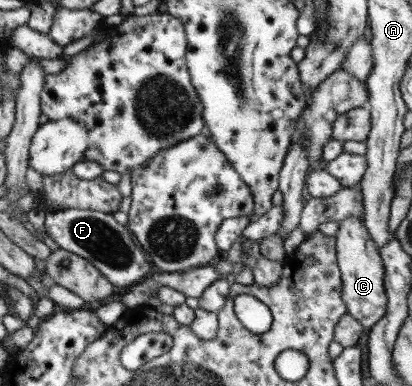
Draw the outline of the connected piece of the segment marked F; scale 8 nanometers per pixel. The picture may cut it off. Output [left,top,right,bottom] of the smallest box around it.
[45,208,150,287]

